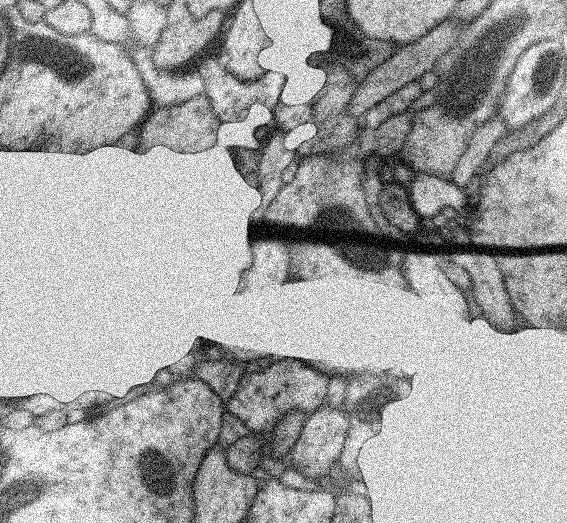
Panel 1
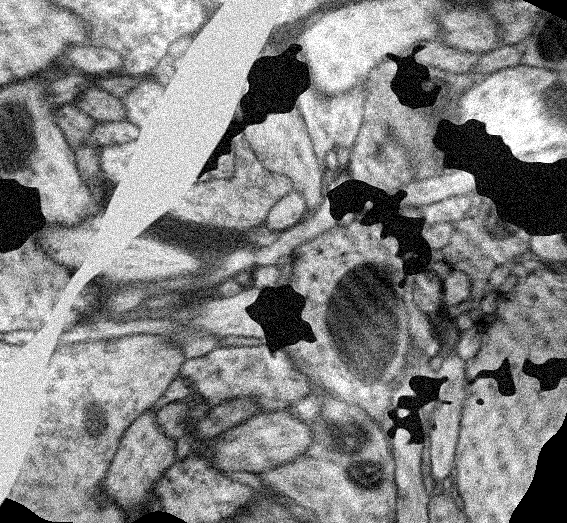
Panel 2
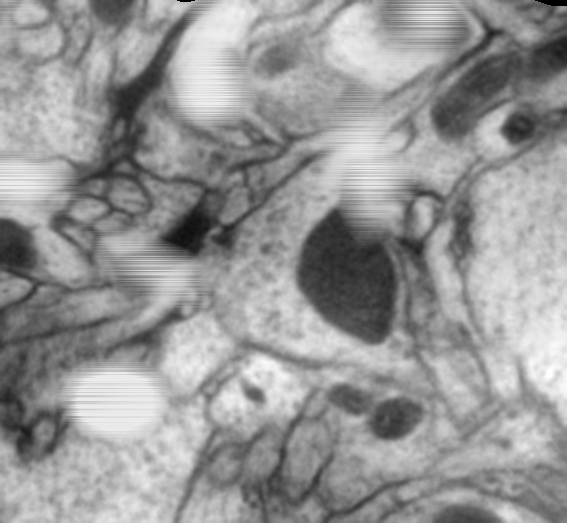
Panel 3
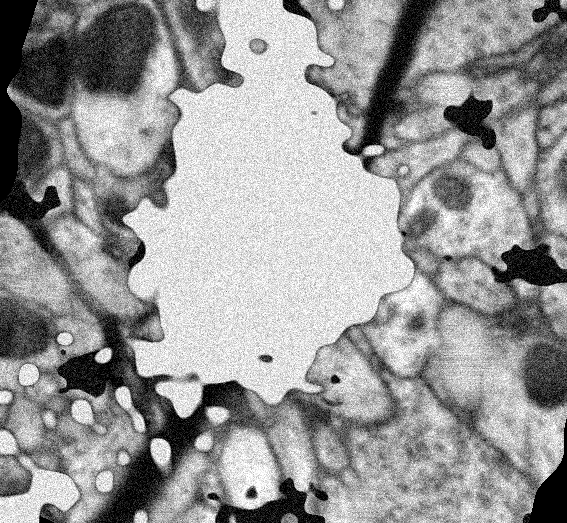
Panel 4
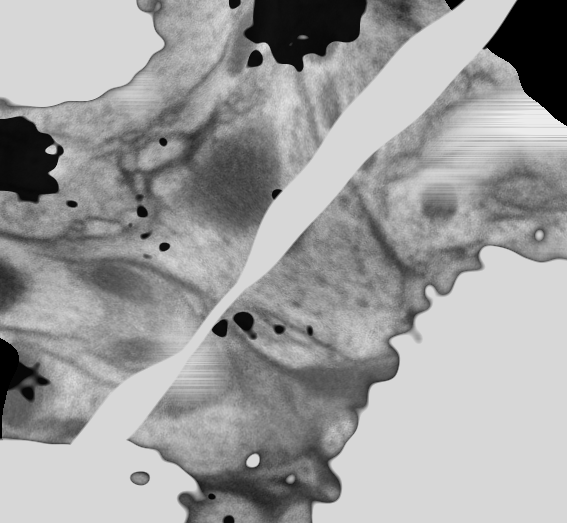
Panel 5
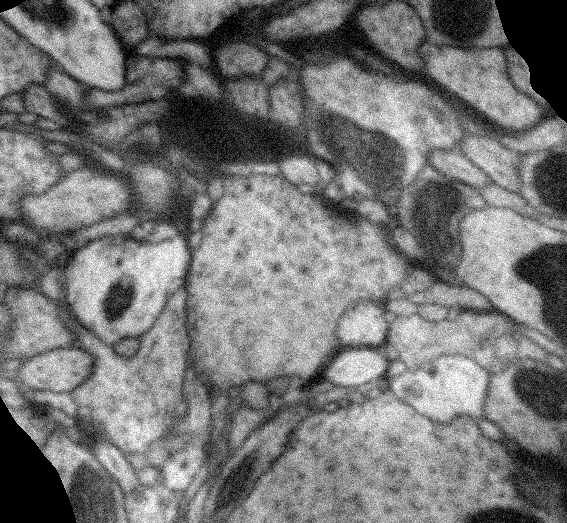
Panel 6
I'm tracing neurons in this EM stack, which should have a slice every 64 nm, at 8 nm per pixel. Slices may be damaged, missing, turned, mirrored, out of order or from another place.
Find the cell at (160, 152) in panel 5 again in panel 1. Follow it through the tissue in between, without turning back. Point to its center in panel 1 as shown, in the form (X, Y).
(430, 192)

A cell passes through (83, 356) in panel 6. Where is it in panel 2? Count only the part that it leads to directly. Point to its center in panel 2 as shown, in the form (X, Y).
(274, 438)

